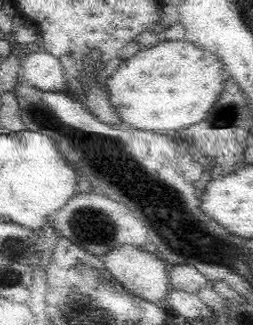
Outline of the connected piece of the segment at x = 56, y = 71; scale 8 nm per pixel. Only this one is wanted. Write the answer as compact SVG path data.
M32 48L21 60L19 75L30 85L44 92L66 92L66 72L60 61L50 53Z

